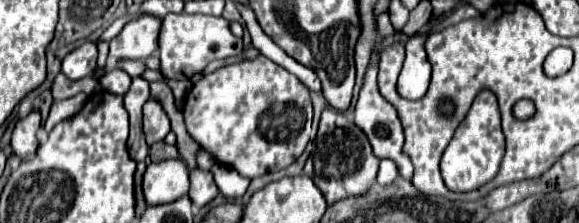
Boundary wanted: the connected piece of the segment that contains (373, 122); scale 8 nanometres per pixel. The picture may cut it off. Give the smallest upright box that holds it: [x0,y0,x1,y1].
[355,50,413,178]

